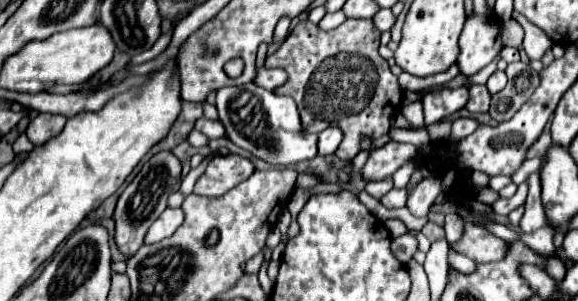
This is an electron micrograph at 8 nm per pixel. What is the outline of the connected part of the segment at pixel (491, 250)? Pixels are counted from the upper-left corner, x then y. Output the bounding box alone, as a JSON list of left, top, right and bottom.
[450,223,506,263]

